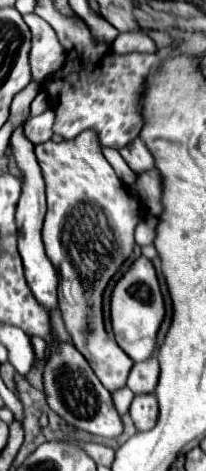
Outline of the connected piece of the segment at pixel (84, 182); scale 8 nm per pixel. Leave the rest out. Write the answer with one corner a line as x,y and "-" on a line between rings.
91,131
71,141
35,145
35,155
47,187
43,243
59,273
59,307
65,329
99,381
109,391
115,391
127,383
133,361
105,331
103,293
133,253
133,235
139,221
143,221
143,207
115,175

